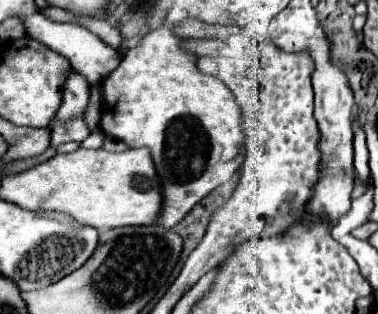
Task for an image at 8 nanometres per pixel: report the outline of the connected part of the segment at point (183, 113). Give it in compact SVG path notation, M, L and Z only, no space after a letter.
M170 25L150 31L122 57L120 65L104 79L102 95L102 131L124 141L128 147L148 147L152 153L164 187L164 209L160 215L162 227L172 229L194 203L232 179L238 171L238 161L242 165L246 155L246 151L242 151L242 119L232 91L220 79L198 71L196 55L180 49L180 39L170 31Z

